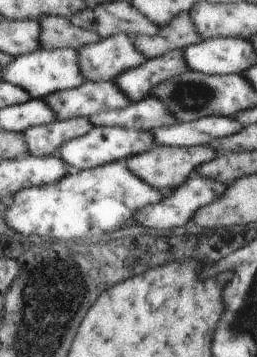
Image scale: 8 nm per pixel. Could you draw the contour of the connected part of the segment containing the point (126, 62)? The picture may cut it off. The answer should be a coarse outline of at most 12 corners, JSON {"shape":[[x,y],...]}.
{"shape":[[129,34],[77,49],[88,81],[114,81],[149,59]]}

